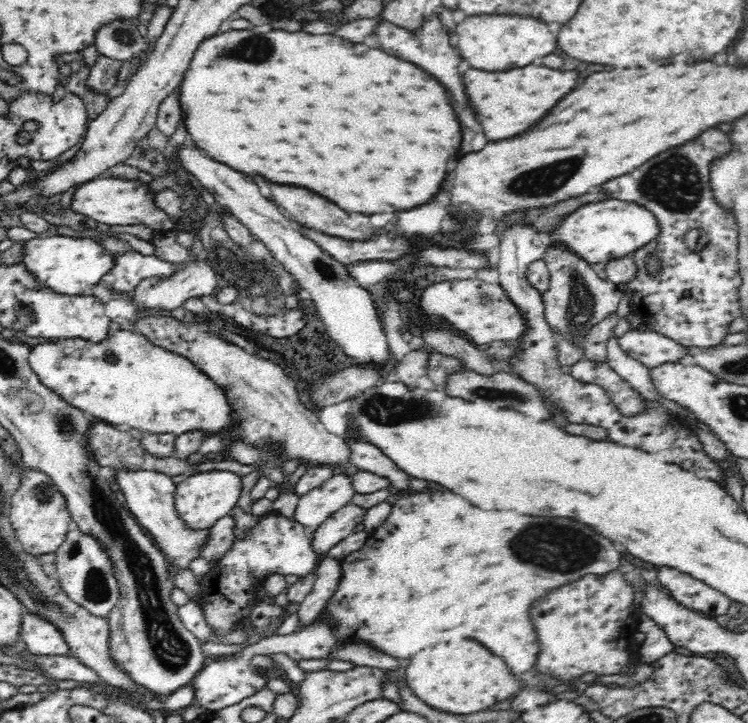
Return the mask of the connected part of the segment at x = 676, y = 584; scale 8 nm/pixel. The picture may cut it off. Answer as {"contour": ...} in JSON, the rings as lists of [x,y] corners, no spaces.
{"contour":[[[661,568],[659,577],[672,598],[703,616],[722,618],[732,602],[726,595],[677,569]]]}

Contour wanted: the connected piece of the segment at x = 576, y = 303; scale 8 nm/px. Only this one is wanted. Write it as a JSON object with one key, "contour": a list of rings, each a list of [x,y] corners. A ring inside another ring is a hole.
{"contour":[[[551,240],[547,243],[543,259],[550,272],[550,282],[546,292],[542,294],[544,316],[553,330],[560,332],[566,340],[570,340],[572,344],[581,344],[593,326],[616,314],[623,290],[611,281],[600,279],[592,270],[591,263],[574,249],[570,249],[570,245]]]}

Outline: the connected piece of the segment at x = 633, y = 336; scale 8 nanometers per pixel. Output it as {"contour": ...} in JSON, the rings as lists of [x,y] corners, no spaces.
{"contour":[[[629,330],[617,338],[622,350],[646,366],[658,368],[664,364],[691,361],[690,350],[676,340],[656,331]]]}

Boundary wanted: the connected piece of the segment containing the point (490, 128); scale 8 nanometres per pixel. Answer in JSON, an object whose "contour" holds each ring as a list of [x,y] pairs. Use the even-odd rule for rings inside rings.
{"contour":[[[528,64],[524,68],[512,68],[508,72],[482,72],[468,70],[468,92],[484,116],[484,132],[490,140],[508,140],[522,136],[530,128],[538,126],[554,106],[558,106],[574,88],[578,88],[578,70],[554,70],[548,66]]]}

